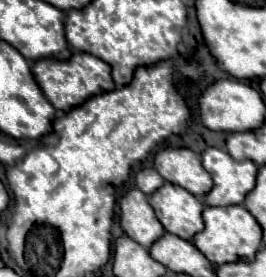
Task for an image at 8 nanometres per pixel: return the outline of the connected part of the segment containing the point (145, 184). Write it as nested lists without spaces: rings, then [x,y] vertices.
[[[144,168],[136,174],[136,186],[146,194],[150,196],[152,192],[156,192],[160,186],[164,184],[164,178],[160,178],[160,174],[154,170],[154,168]]]

